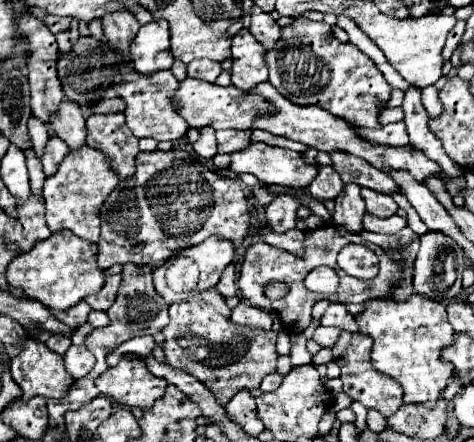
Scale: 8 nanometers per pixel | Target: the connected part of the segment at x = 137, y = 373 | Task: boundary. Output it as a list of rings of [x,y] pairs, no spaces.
[[[125,356],[117,366],[107,368],[95,380],[95,386],[103,396],[109,396],[123,406],[145,410],[163,396],[167,380],[153,376],[143,358]]]

